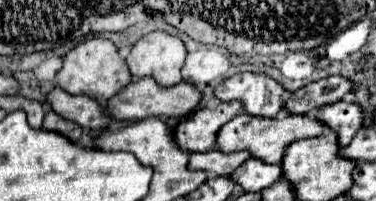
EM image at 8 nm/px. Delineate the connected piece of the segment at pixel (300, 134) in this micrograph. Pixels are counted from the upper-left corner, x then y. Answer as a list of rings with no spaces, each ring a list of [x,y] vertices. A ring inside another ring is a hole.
[[[240,114],[240,116],[232,118],[226,126],[220,128],[220,132],[216,136],[216,150],[220,150],[220,152],[248,150],[252,158],[260,158],[262,162],[268,162],[268,164],[278,164],[282,160],[288,144],[292,144],[300,138],[320,136],[322,132],[324,132],[324,124],[308,114],[304,114],[304,116],[284,114],[278,118],[258,118],[258,116],[250,116],[250,114]]]

